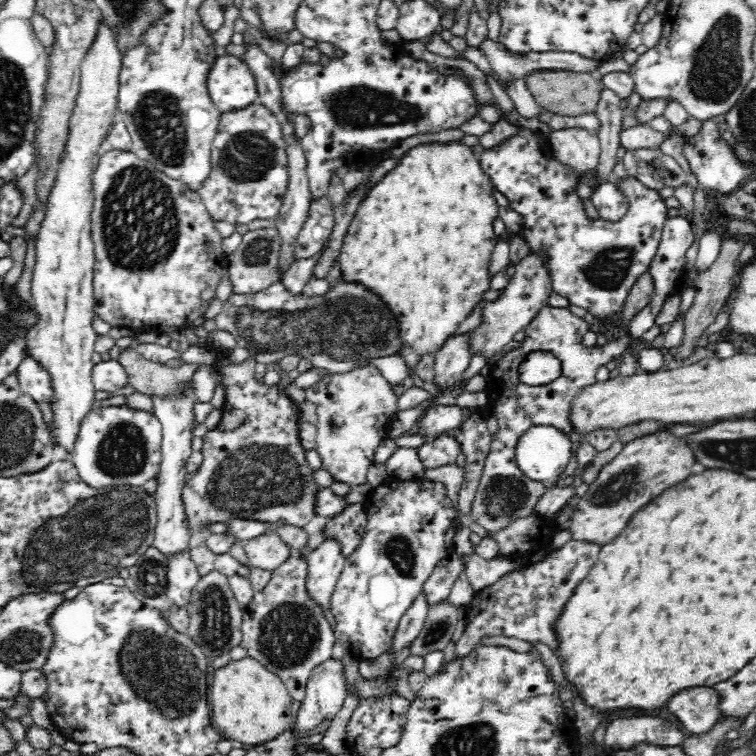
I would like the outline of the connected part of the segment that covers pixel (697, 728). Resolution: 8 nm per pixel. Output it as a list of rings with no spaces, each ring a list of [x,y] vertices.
[[[706,686],[684,690],[667,703],[667,708],[686,732],[696,736],[706,736],[720,721],[716,693]]]

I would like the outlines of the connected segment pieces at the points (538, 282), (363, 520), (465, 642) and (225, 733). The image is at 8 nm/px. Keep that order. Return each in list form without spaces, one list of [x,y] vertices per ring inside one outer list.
[[[526,256],[515,265],[515,274],[506,287],[505,294],[496,300],[487,302],[483,308],[483,322],[474,329],[472,338],[472,354],[478,349],[486,349],[486,355],[493,356],[502,350],[517,331],[533,317],[535,310],[548,304],[548,296],[552,293],[550,279],[538,257]]]
[[[358,503],[342,510],[337,516],[328,519],[324,529],[324,536],[338,537],[342,541],[342,549],[346,556],[351,553],[364,538],[368,526],[368,507],[365,503]]]
[[[572,538],[536,564],[526,564],[502,576],[494,584],[472,591],[470,600],[461,608],[466,624],[458,638],[456,656],[466,656],[474,646],[494,636],[527,642],[538,640],[554,651],[554,631],[551,630],[554,619],[574,588],[594,566],[602,546],[602,543]]]
[[[242,658],[230,661],[214,672],[213,680],[207,690],[207,704],[211,711],[211,724],[224,739],[261,745],[290,728],[296,705],[283,682],[256,660]]]

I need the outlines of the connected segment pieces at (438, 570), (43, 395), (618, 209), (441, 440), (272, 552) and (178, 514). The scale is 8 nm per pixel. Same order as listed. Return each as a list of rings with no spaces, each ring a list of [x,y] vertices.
[[[452,554],[436,565],[423,586],[423,597],[429,611],[430,608],[438,606],[440,602],[447,602],[456,580],[460,578],[460,574],[463,572],[463,564],[464,561],[461,557]]]
[[[26,355],[14,373],[23,393],[36,402],[47,402],[51,395],[50,377],[35,358]]]
[[[612,181],[596,183],[593,186],[591,200],[603,220],[616,222],[631,210],[630,197]]]
[[[443,435],[431,441],[422,442],[416,447],[418,460],[428,468],[440,468],[455,462],[459,444],[457,438]]]
[[[277,532],[243,541],[247,565],[257,566],[264,570],[274,570],[286,560],[290,547]]]
[[[186,379],[178,381],[173,391],[165,393],[152,393],[148,395],[153,413],[161,422],[163,429],[162,440],[162,470],[158,474],[158,489],[156,492],[156,504],[158,509],[158,522],[154,531],[154,545],[160,551],[169,553],[181,548],[188,548],[189,532],[185,523],[185,514],[182,506],[181,492],[188,474],[188,459],[194,452],[194,428],[198,426],[196,418],[196,406],[198,406],[198,394],[194,380]]]

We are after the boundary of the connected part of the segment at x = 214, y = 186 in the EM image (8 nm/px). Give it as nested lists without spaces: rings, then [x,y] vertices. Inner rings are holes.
[[[258,102],[238,110],[221,113],[213,142],[213,170],[200,194],[210,217],[224,220],[233,226],[248,224],[256,219],[269,221],[276,219],[281,210],[283,198],[289,192],[290,164],[289,144],[282,132],[282,124],[274,112]]]

